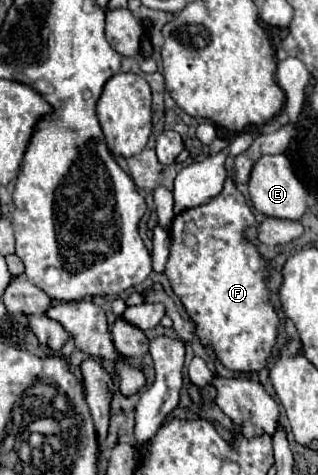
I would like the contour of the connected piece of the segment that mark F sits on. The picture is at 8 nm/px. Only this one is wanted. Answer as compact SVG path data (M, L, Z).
M227 180L221 194L209 204L189 208L175 216L171 224L171 254L165 274L181 298L187 314L197 326L197 334L205 346L211 346L217 358L229 370L261 370L267 364L267 356L277 338L277 314L269 304L269 290L263 282L267 276L265 260L257 254L257 248L243 240L243 228L253 226L255 218L249 210L243 194L237 186Z

